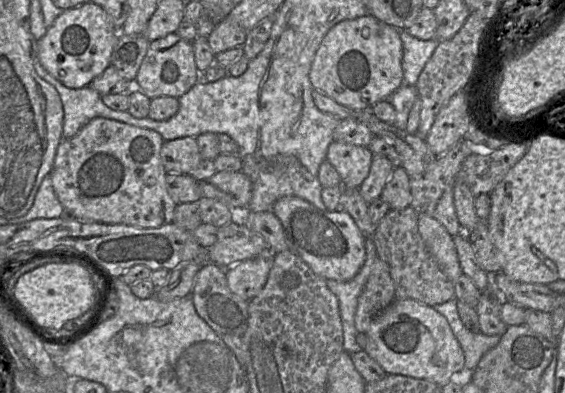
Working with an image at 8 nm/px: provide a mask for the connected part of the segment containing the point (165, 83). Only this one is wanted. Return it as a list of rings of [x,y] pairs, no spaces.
[[[174,32],[150,42],[134,80],[134,87],[150,99],[163,96],[179,98],[200,81],[200,76],[195,64],[193,42],[182,39]]]

